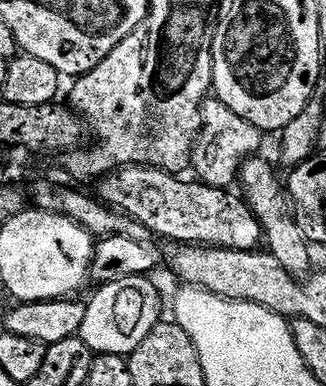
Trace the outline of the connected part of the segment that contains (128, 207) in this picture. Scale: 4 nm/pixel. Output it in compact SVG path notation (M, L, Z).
M125 166L115 173L114 179L116 181L108 188L107 199L119 211L147 228L153 237L164 236L165 241L178 240L181 244L206 244L210 248L233 248L239 252L250 252L261 247L262 229L255 214L248 209L248 205L239 195L231 196L231 191L211 188L203 182L187 184L184 178L177 178L162 168Z

